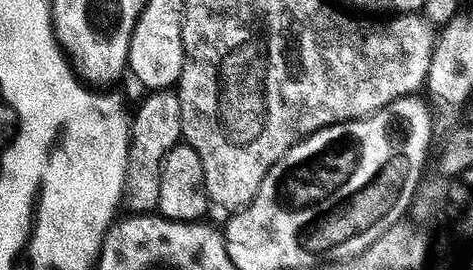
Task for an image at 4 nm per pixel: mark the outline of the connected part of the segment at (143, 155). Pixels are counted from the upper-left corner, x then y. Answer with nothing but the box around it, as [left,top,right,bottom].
[124,90,181,214]

